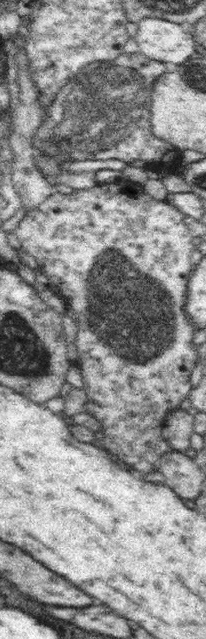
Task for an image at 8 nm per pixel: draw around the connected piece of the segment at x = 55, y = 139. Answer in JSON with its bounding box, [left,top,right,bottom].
[32,52,182,175]

